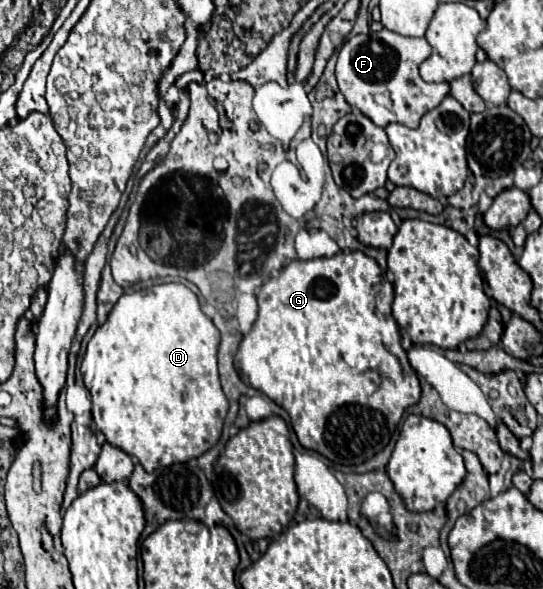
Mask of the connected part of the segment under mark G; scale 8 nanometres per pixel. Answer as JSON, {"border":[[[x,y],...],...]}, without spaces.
{"border":[[[340,252],[332,258],[294,260],[286,268],[282,268],[276,278],[270,278],[258,292],[258,320],[254,322],[250,334],[244,336],[240,348],[234,356],[236,372],[240,374],[240,378],[248,386],[260,390],[262,394],[266,394],[270,400],[274,400],[278,406],[282,406],[288,412],[292,428],[294,428],[300,444],[306,450],[316,450],[322,456],[326,456],[330,462],[356,466],[356,464],[370,460],[374,454],[378,454],[390,442],[390,436],[394,434],[404,410],[420,400],[418,376],[412,370],[408,356],[400,344],[400,328],[390,312],[392,300],[394,300],[394,286],[388,282],[388,278],[386,278],[384,270],[378,266],[378,262],[362,252]]]}

